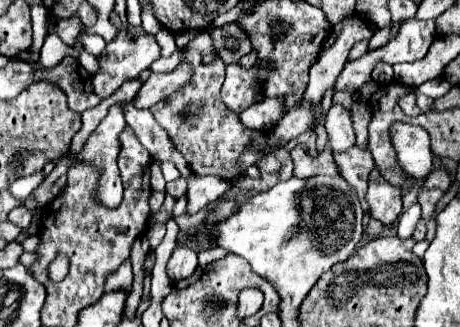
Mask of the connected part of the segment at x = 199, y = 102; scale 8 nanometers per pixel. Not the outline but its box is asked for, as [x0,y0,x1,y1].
[149,34,271,180]

